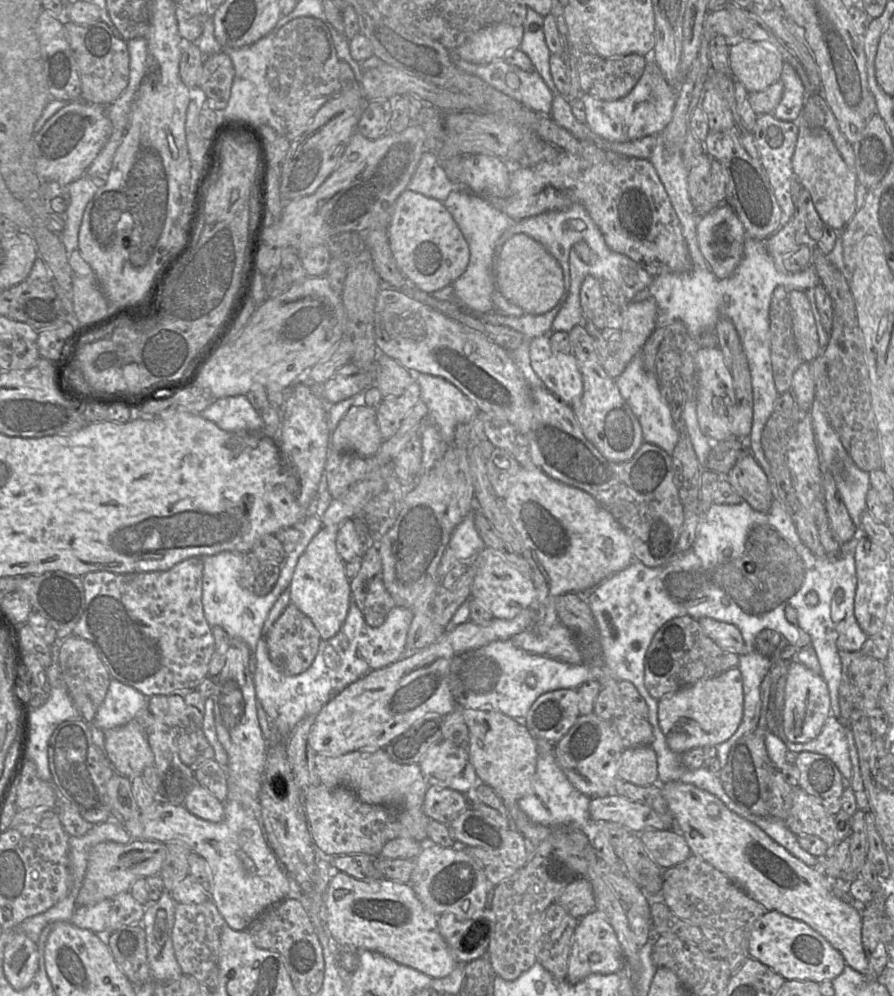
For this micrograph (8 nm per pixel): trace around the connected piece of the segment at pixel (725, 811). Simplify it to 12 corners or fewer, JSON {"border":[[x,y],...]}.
{"border":[[661,790],[692,854],[869,973],[860,910],[707,791]]}

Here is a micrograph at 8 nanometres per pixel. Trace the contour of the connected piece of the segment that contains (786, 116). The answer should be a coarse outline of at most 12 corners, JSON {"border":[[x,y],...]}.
{"border":[[784,63],[783,96],[772,115],[798,121],[807,90],[795,69]]}

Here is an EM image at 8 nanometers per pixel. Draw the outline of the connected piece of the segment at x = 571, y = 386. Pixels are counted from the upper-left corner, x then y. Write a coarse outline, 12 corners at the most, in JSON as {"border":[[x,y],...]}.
{"border":[[548,336],[528,340],[543,386],[571,406],[583,392],[577,360]]}

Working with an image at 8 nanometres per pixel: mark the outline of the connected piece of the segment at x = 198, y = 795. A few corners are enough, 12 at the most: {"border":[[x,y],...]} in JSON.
{"border":[[199,784],[183,806],[193,815],[219,823],[224,804]]}

